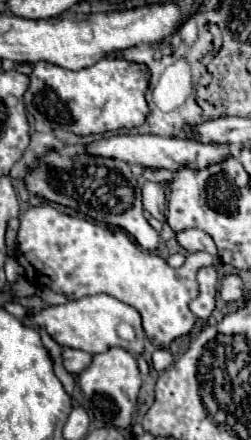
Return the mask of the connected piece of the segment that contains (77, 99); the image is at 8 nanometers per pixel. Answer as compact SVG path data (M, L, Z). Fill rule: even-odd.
M106 57L94 63L92 67L70 71L52 63L36 63L30 75L30 87L24 95L26 111L40 123L48 125L54 131L68 131L74 135L92 135L92 133L106 133L116 129L132 129L140 127L148 117L148 103L146 103L146 89L148 89L150 75L138 63L128 63L126 59Z

